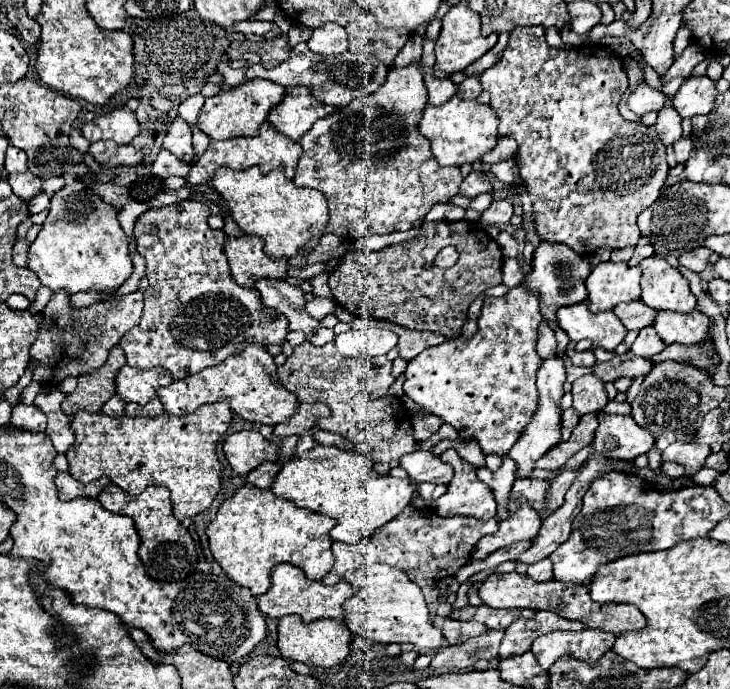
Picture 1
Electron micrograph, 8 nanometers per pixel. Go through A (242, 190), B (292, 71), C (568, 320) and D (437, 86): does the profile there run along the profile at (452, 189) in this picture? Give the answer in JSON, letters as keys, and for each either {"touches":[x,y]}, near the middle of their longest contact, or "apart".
{"A":{"touches":[321,193]},"B":{"touches":[368,95]},"C":"apart","D":{"touches":[425,87]}}

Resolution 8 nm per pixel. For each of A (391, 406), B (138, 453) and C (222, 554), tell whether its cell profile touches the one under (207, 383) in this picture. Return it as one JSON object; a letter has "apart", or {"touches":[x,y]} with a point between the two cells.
{"A":{"touches":[285,387]},"B":{"touches":[198,407]},"C":"apart"}

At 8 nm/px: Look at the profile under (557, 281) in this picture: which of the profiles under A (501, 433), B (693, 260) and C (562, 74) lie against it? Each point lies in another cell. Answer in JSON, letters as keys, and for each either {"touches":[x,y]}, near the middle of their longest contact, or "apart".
{"A":{"touches":[538,298]},"B":"apart","C":{"touches":[566,245]}}

